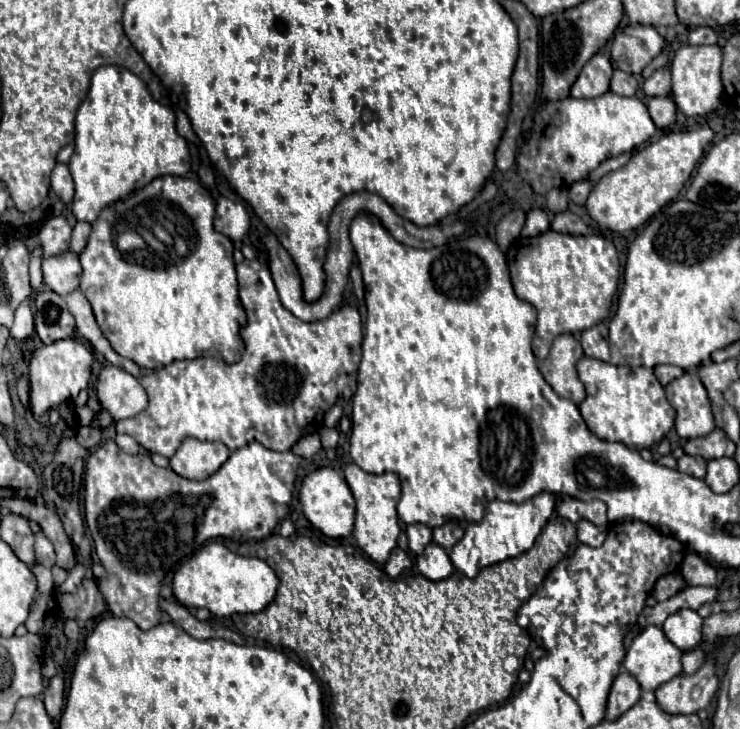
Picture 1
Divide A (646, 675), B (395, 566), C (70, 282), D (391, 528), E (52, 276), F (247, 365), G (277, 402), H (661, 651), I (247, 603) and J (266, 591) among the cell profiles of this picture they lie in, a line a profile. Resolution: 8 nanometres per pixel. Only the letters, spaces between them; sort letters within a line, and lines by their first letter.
A H
B
C E
D
F G
I J

